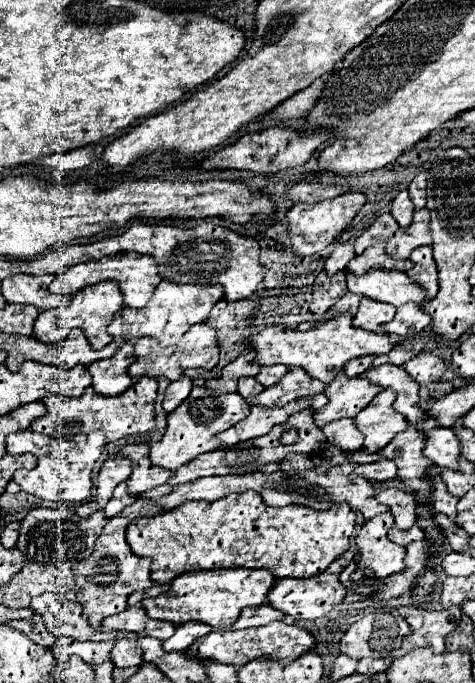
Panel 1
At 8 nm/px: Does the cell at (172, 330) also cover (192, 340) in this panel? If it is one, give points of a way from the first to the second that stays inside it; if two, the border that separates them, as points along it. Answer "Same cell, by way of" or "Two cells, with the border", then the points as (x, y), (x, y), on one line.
Two cells, with the border (133, 343), (140, 338), (148, 337), (157, 340), (160, 346), (172, 347), (182, 339), (182, 336), (194, 324), (206, 323)

